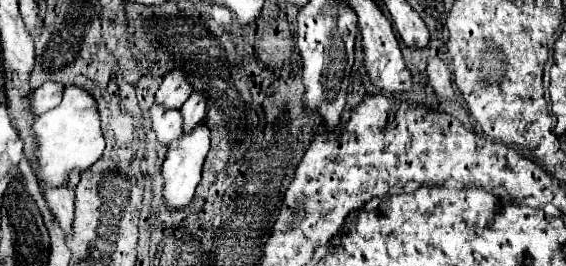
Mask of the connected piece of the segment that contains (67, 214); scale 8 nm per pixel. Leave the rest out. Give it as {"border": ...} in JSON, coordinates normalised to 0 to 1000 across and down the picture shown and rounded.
{"border":[[[115,677],[104,707],[83,699],[76,714],[76,737],[87,767],[87,789],[94,797],[104,857],[115,880],[125,880],[125,850],[129,850],[129,797],[133,797],[133,714],[122,707],[122,684]]]}

